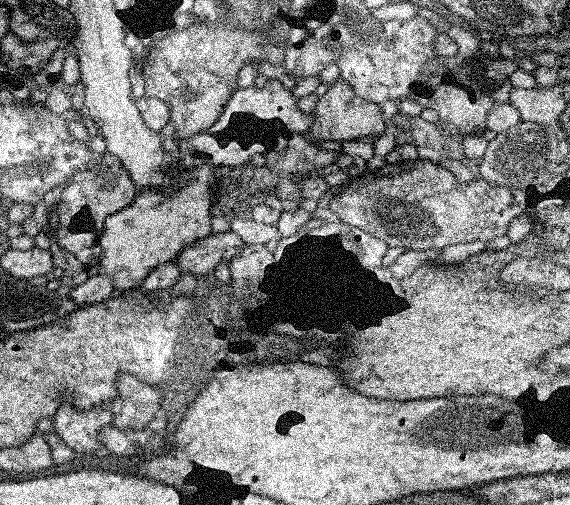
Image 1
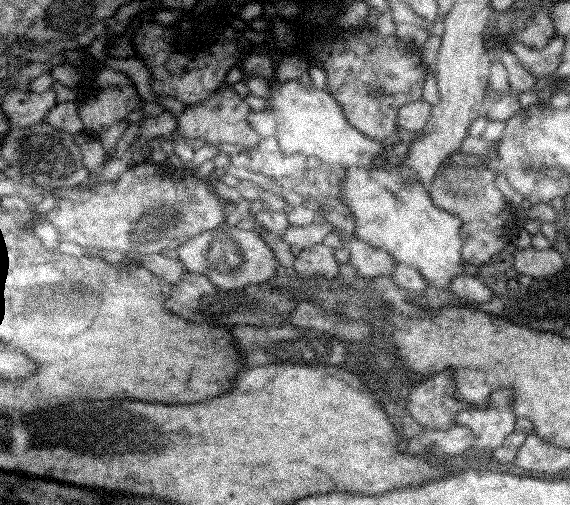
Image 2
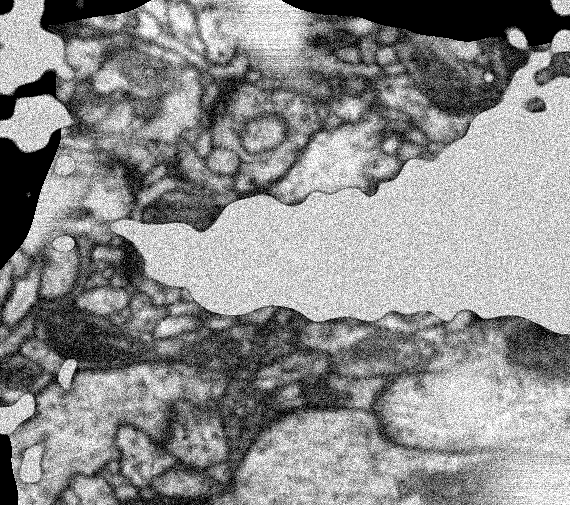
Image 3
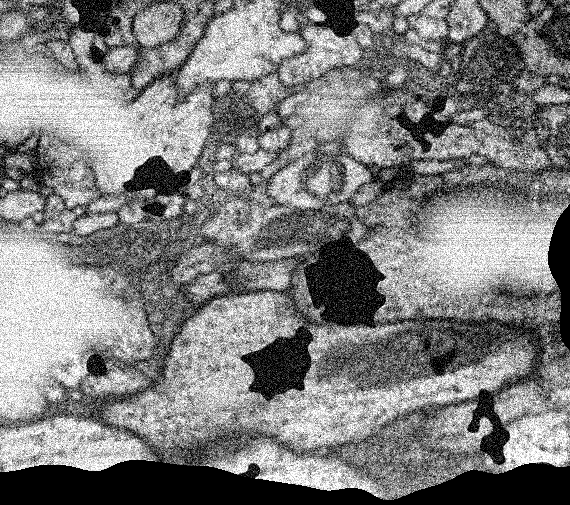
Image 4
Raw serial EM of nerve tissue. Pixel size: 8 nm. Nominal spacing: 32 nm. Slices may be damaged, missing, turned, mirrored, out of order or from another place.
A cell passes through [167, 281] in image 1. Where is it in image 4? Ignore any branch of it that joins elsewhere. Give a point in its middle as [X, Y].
[135, 212]

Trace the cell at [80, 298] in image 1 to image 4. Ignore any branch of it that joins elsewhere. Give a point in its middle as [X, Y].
[87, 226]

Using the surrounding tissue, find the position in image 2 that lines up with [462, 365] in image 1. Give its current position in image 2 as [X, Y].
[105, 368]

